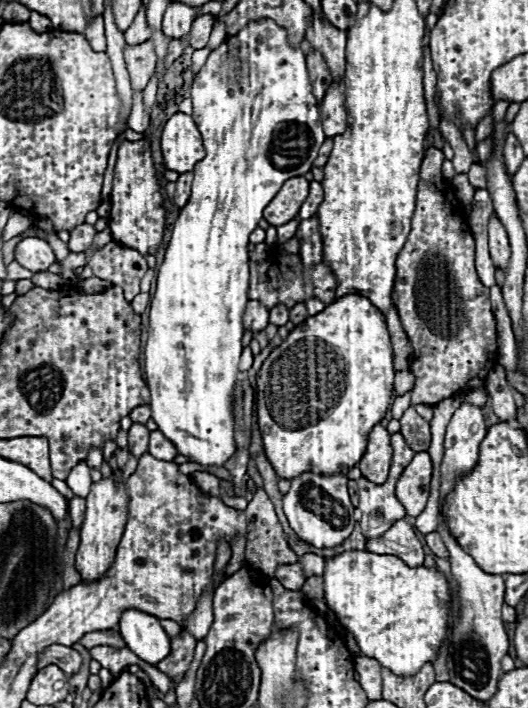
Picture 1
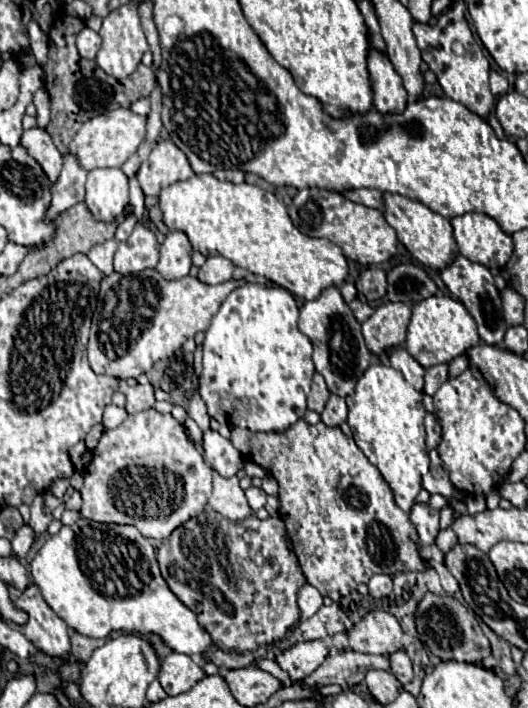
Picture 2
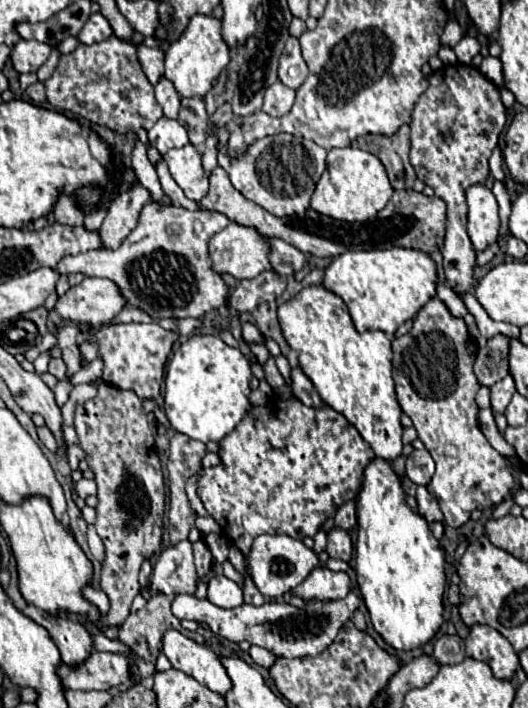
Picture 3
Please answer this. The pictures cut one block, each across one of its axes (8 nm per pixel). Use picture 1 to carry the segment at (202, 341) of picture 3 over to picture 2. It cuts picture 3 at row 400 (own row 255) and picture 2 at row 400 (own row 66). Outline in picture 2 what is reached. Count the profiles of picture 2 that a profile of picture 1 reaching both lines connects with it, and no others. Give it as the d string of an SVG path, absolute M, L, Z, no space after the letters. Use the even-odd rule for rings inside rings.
M244 284L240 288L236 288L220 306L218 314L212 318L208 330L206 330L206 338L204 338L204 366L202 366L202 374L198 378L198 394L204 400L206 408L208 408L208 416L218 420L220 424L228 424L228 426L238 426L238 428L248 428L250 432L284 432L286 428L290 428L294 422L298 422L304 412L306 412L306 396L310 392L310 384L312 384L312 376L314 376L314 364L312 364L312 342L308 336L304 336L298 330L298 306L296 300L292 298L292 294L286 288L266 288L260 284Z

